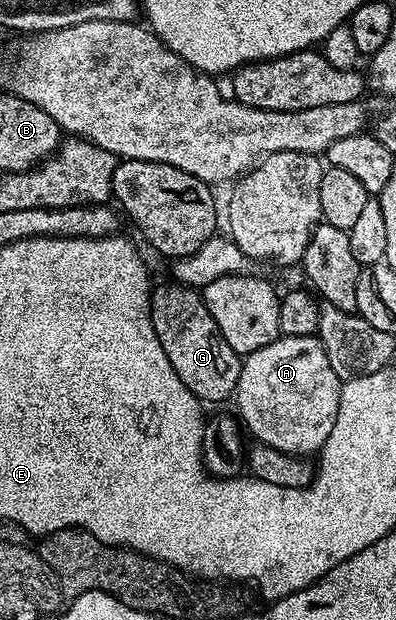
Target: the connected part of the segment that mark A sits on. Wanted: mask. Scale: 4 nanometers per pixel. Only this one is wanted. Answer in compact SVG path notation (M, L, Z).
M318 336L314 337L280 337L275 340L273 343L269 343L265 347L261 347L257 351L246 354L242 358L243 366L241 367L241 375L237 379L237 387L235 388L233 394L233 402L239 408L238 416L241 418L243 416L242 424L245 426L247 424L247 429L249 432L255 436L254 440L261 445L268 445L273 447L281 453L289 453L293 457L302 457L306 458L307 453L312 453L312 455L318 454L323 444L329 438L329 433L333 428L333 423L336 422L337 411L338 411L338 399L339 399L339 390L341 382L339 376L333 371L333 367L329 367L329 355L325 355L325 347L319 341Z

